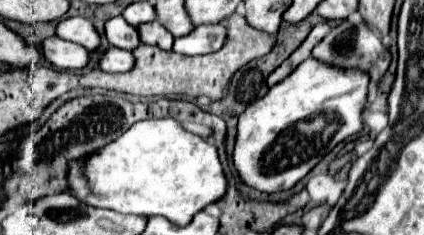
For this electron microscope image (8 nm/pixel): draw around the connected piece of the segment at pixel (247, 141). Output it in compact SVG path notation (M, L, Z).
M316 58L304 60L288 78L240 114L234 146L234 166L240 178L266 194L290 190L336 144L360 134L368 84L370 76L362 70L324 64Z

